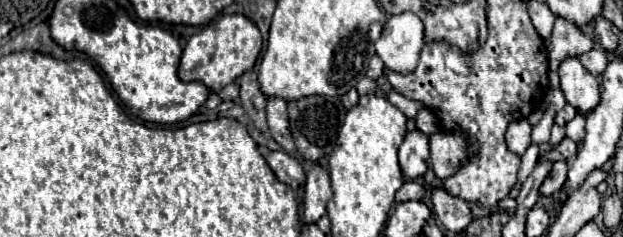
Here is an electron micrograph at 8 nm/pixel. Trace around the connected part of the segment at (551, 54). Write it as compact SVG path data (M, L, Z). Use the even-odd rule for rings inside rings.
M556 17L550 45L552 47L548 47L548 61L550 61L550 69L554 69L554 71L558 71L560 63L566 57L582 55L594 47L594 43L588 35L584 35L578 27L564 21L562 17Z

